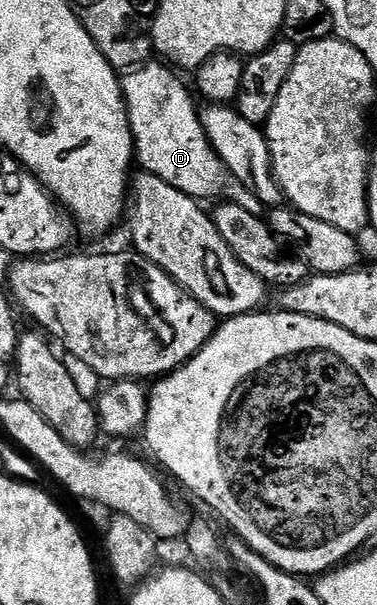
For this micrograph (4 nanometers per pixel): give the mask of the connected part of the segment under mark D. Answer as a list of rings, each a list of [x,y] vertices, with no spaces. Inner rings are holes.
[[[150,61],[120,78],[134,137],[136,162],[141,163],[140,168],[144,172],[157,175],[195,200],[222,199],[228,204],[244,208],[249,215],[264,218],[267,206],[228,171],[212,150],[204,134],[199,109],[196,109],[186,85],[173,72],[170,66],[162,62]]]

